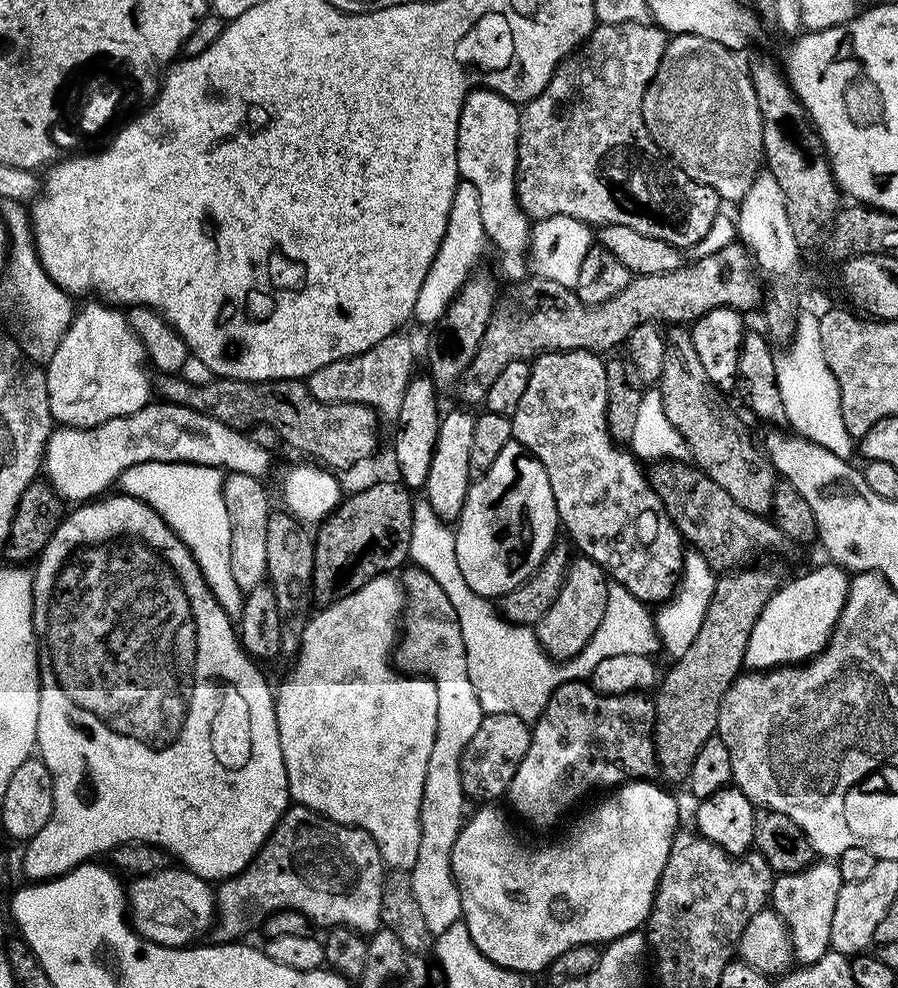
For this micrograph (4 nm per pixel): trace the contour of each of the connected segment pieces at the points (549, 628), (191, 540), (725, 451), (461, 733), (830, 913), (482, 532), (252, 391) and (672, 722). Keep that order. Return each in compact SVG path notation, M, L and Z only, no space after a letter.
M576 558L569 564L562 590L558 598L554 598L554 606L550 606L550 610L546 610L546 614L542 614L534 626L538 642L553 660L559 662L570 659L594 638L594 632L602 624L606 611L609 583L608 573L593 560Z
M146 462L138 466L130 466L130 470L123 472L118 481L118 488L125 496L146 501L174 529L181 542L194 554L204 575L204 581L222 606L222 610L233 618L239 617L240 608L244 605L244 593L240 591L238 582L234 582L234 574L230 571L230 514L226 514L226 502L222 498L224 476L221 469L201 464Z
M676 328L667 333L665 346L665 364L658 383L658 391L662 394L662 406L666 410L666 418L670 418L670 426L678 430L684 439L687 455L694 461L695 467L705 472L738 506L751 512L768 514L772 511L774 494L778 487L776 468L767 455L759 447L752 445L752 440L732 420L727 420L716 409L712 396L708 393L710 381L702 366L702 358L698 358L698 350L694 350L691 331Z
M408 566L402 572L404 610L402 631L394 652L394 664L401 673L426 676L438 690L438 730L434 734L434 748L430 750L430 762L426 765L426 782L422 786L422 810L420 811L420 837L418 859L410 869L414 898L422 910L422 919L433 934L450 930L461 923L460 895L452 873L452 851L460 829L464 826L466 797L460 778L462 750L470 738L474 738L485 716L474 694L474 682L470 682L470 670L466 670L466 646L462 642L462 630L446 598L446 590L426 574L426 570Z
M828 860L814 862L802 871L781 873L773 879L770 906L788 928L793 959L799 965L813 964L831 949L830 929L842 884L839 865Z
M507 444L494 466L468 485L466 502L454 531L462 578L479 596L505 596L530 579L558 540L554 490L550 490L550 478L546 478L542 462L521 444Z
M160 374L154 380L154 392L161 401L169 404L181 404L190 410L204 412L210 418L218 418L218 422L226 422L226 426L251 430L256 424L274 426L278 430L281 441L285 445L305 452L317 465L329 470L336 468L352 468L363 460L368 460L376 452L376 443L380 440L380 428L376 425L378 413L374 408L354 402L338 402L327 404L318 402L314 394L310 394L307 383L299 380L225 380L214 378L206 384L191 384L179 374Z
M744 566L735 572L723 573L716 581L716 589L710 598L709 609L702 622L702 628L694 637L694 642L687 647L686 652L671 661L672 669L663 673L658 687L655 689L654 703L656 706L656 723L654 739L656 741L656 762L659 775L668 780L687 781L690 770L694 766L694 758L698 758L698 750L706 746L712 736L717 735L718 714L722 706L722 698L726 690L741 675L745 667L746 646L750 642L750 634L754 630L754 622L766 610L766 602L776 593L782 580L768 568Z

